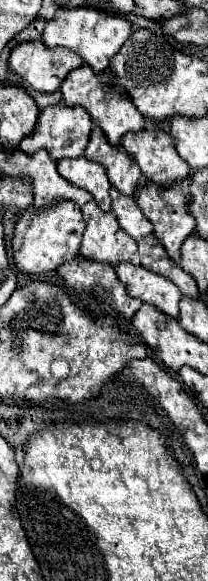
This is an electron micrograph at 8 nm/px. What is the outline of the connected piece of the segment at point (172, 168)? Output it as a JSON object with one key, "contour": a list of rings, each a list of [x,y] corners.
{"contour":[[[165,131],[127,133],[121,147],[135,159],[147,181],[155,185],[173,185],[191,175],[191,167],[177,155],[173,137]]]}

